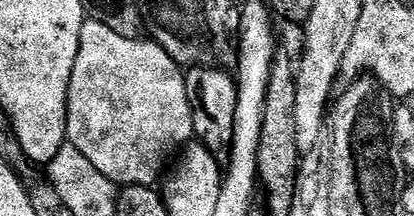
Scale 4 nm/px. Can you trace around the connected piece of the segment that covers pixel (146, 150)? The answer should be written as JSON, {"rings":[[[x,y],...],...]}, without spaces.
{"rings":[[[85,20],[68,92],[67,142],[77,147],[118,187],[155,186],[170,157],[189,144],[194,136],[187,76],[176,60],[154,40],[118,35],[101,21]]]}

